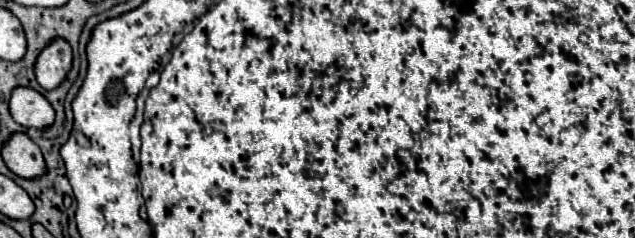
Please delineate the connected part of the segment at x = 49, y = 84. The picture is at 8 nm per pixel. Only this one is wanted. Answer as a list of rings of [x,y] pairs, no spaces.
[[[53,38],[35,60],[35,78],[45,88],[51,90],[61,84],[71,68],[71,46],[63,38]]]

